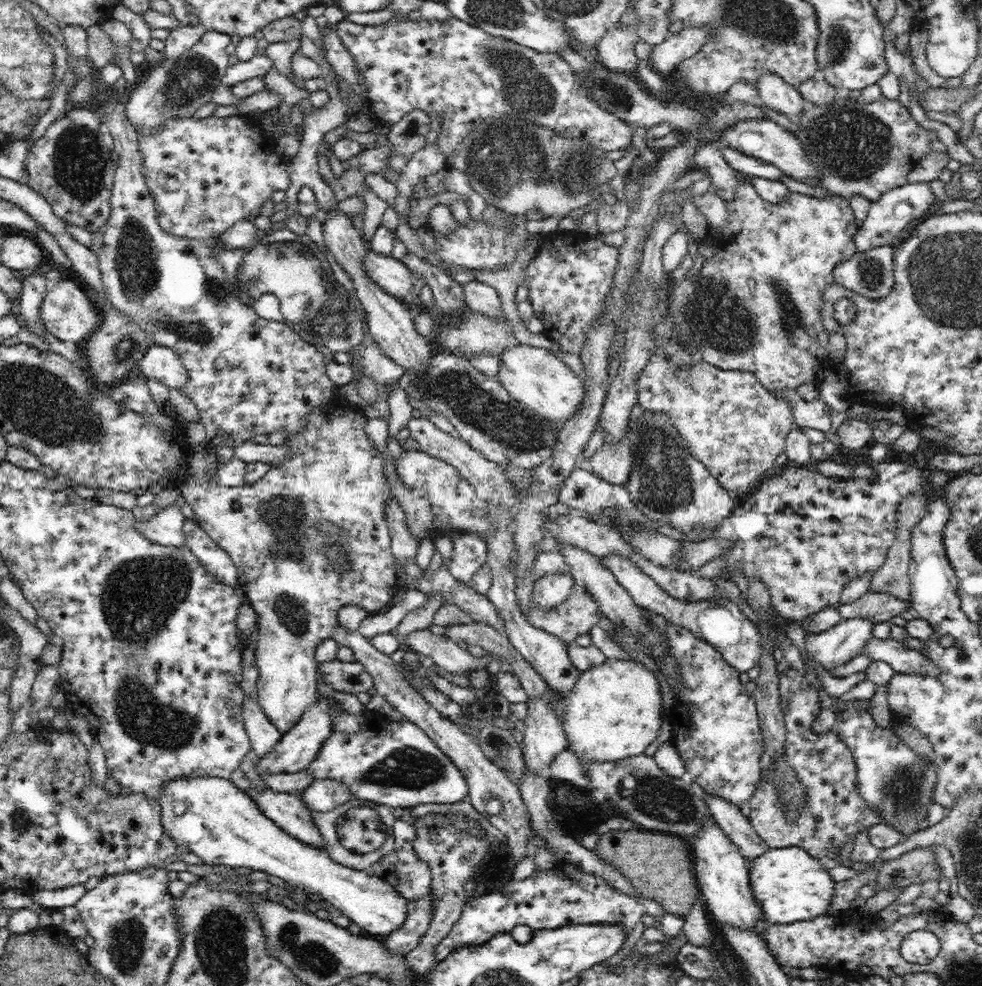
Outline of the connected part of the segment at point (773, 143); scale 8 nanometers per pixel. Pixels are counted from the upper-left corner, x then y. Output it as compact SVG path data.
M765 118L741 121L733 127L722 131L720 138L730 149L738 150L742 154L764 160L772 163L776 168L783 171L783 174L791 175L794 180L805 181L813 186L817 181L817 172L813 168L809 159L805 157L805 151L801 143L797 140L796 135L781 125L766 120Z

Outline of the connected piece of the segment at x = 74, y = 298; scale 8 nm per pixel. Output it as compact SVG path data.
M63 279L55 288L45 291L38 313L40 313L40 320L44 323L48 333L62 341L74 342L78 347L96 330L100 320L100 312L96 304L86 297L75 280L70 279Z

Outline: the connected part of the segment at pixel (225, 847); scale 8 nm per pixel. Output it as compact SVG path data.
M178 775L168 779L161 788L161 810L163 826L168 836L185 844L191 852L197 854L210 865L225 864L236 868L245 866L252 868L256 874L264 876L272 874L282 878L286 883L295 886L296 891L304 894L318 894L324 901L348 916L372 936L385 939L390 933L402 928L407 920L408 899L400 894L395 886L375 875L370 870L356 870L334 862L326 849L318 849L300 842L287 832L284 832L271 818L261 812L256 801L229 778L220 778L218 775Z

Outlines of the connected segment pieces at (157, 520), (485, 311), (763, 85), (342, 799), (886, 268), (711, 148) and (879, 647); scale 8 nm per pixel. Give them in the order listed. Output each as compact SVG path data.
M176 502L155 514L155 518L146 524L137 524L136 528L150 541L162 546L187 547L183 531L184 514Z
M472 280L462 285L462 292L470 310L482 313L482 315L488 315L488 317L496 317L496 319L500 317L506 319L494 287Z
M765 72L758 80L757 89L760 103L768 109L775 108L788 118L796 117L804 111L804 100L798 88L772 72Z
M333 778L314 779L312 784L303 790L301 798L305 805L316 812L330 812L336 806L342 806L353 794L343 782Z
M892 245L873 248L866 252L856 251L847 261L833 270L834 282L868 299L884 298L894 286L894 259Z
M709 140L697 151L693 162L696 166L706 169L706 174L711 178L711 186L715 188L717 195L724 201L732 202L733 195L739 192L736 188L739 182L736 178L738 171L726 162L722 148Z
M891 637L886 640L872 638L862 649L861 654L869 656L872 661L887 662L895 673L936 676L940 672L940 669L927 658L927 655L921 654L919 650L910 649Z

